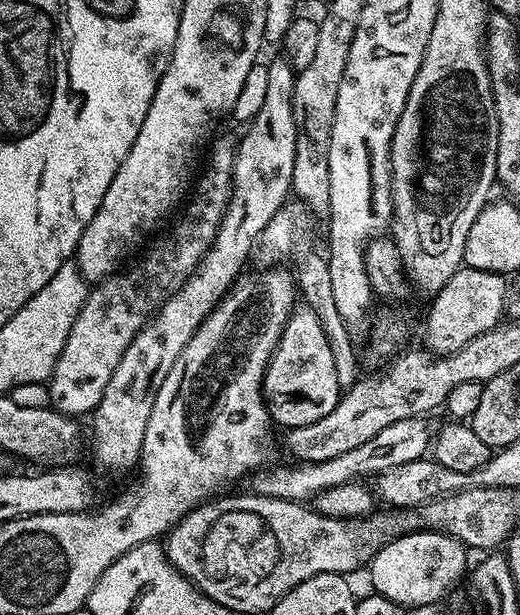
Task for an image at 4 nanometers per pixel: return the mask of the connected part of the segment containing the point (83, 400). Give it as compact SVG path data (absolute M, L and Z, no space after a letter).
M221 136L214 137L207 150L209 167L206 170L204 167L200 171L199 177L191 190L191 201L180 211L180 214L182 213L181 219L154 244L153 251L138 266L133 266L130 270L122 269L120 272L114 272L109 277L104 278L102 282L96 283L88 291L86 302L75 317L73 330L67 336L61 355L58 356L57 363L54 366L52 377L47 382L47 387L49 387L47 402L52 409L57 410L60 414L70 416L78 416L77 414L92 415L111 380L111 372L115 372L119 360L123 360L123 352L127 352L127 346L131 344L131 340L135 340L138 332L145 327L145 323L161 309L161 303L174 290L178 290L184 284L190 272L200 264L205 253L213 246L217 229L223 220L225 209L229 203L229 197L233 194L234 153L234 139L221 138Z

